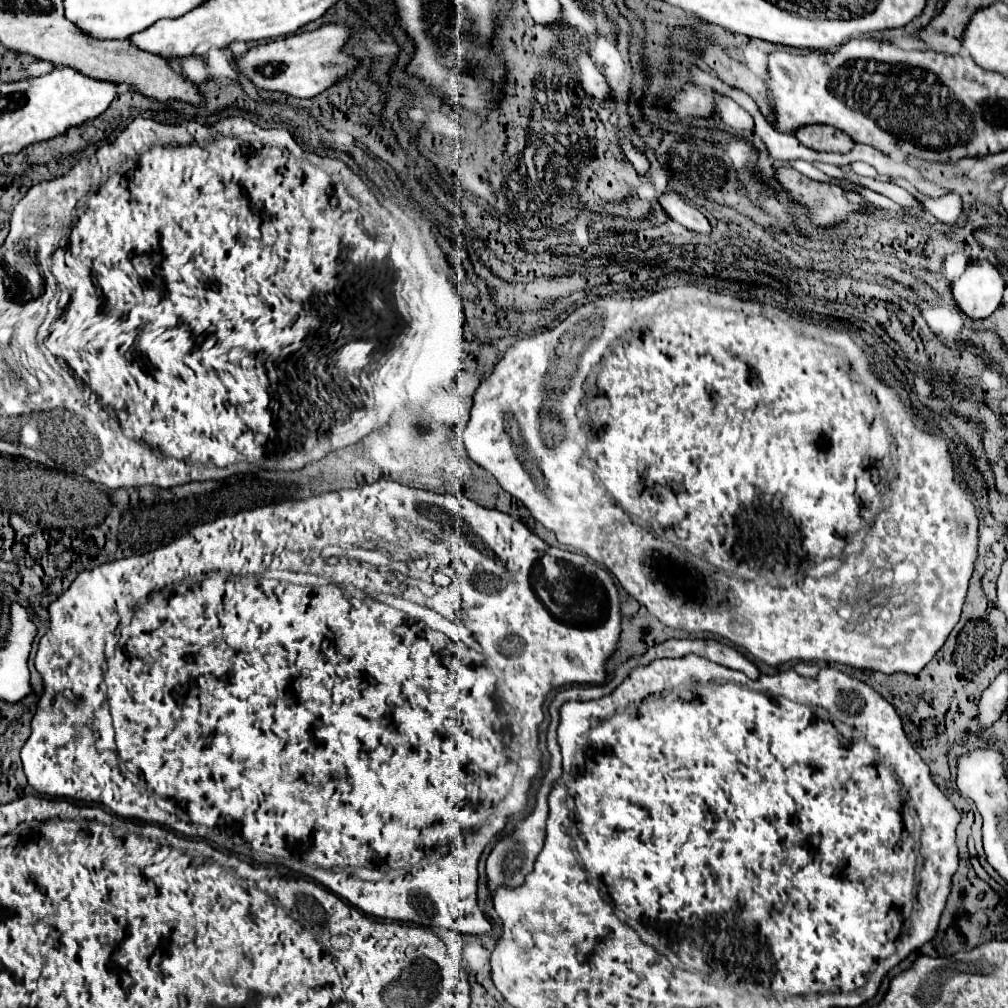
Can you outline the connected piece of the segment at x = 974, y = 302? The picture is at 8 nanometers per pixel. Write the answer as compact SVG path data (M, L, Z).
M973 260L959 280L953 282L953 296L961 310L973 318L993 314L1003 298L1005 280L997 266L987 260Z

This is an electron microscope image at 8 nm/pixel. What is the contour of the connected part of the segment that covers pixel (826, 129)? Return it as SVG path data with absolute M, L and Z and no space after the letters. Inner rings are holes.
M801 126L793 134L803 146L819 152L849 152L855 146L847 134L833 126Z

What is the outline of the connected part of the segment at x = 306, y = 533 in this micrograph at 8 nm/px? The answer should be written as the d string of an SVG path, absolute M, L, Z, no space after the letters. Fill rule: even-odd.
M377 480L355 490L319 494L309 500L243 510L237 516L225 516L209 526L195 526L179 540L149 554L129 556L101 564L93 570L85 570L73 580L69 590L49 606L49 618L51 628L41 638L35 656L35 668L43 676L45 690L41 694L37 714L31 722L31 736L21 750L25 776L31 788L45 796L77 798L103 804L123 818L153 822L191 838L199 836L223 850L257 862L271 862L279 858L291 870L327 887L369 916L413 922L427 928L447 928L461 934L483 934L491 930L489 920L477 906L478 863L483 848L504 831L507 821L522 813L528 803L527 792L532 780L541 771L538 729L544 720L541 706L545 694L551 688L565 684L603 680L605 660L615 652L621 634L617 586L613 584L613 578L599 564L593 564L587 556L549 546L521 520L515 520L513 516L495 508L489 510L485 506L479 506L469 498L433 494L429 490L417 490L389 480ZM210 571L213 571L211 576L208 574ZM182 585L185 592L161 590L163 586L179 589ZM141 592L155 594L141 602ZM383 596L411 601L439 612L451 622L463 624L477 640L479 650L461 648L441 632L435 632L425 624L407 618L401 610L381 604L379 600L369 600L387 600ZM137 602L141 602L141 606L135 610L131 622L121 628L119 640L119 620ZM509 635L513 635L511 646L505 646L505 640L503 646L499 646L499 641ZM116 648L115 656L107 662L105 684L109 688L107 698L113 716L113 728L115 732L125 732L125 738L117 736L116 750L107 750L105 755L105 751L95 748L95 736L89 728L89 722L105 700L105 694L99 688L103 682L101 664L108 657L106 651ZM119 765L125 765L125 772Z

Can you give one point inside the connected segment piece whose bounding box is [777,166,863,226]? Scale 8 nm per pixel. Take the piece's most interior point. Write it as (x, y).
(829, 204)

